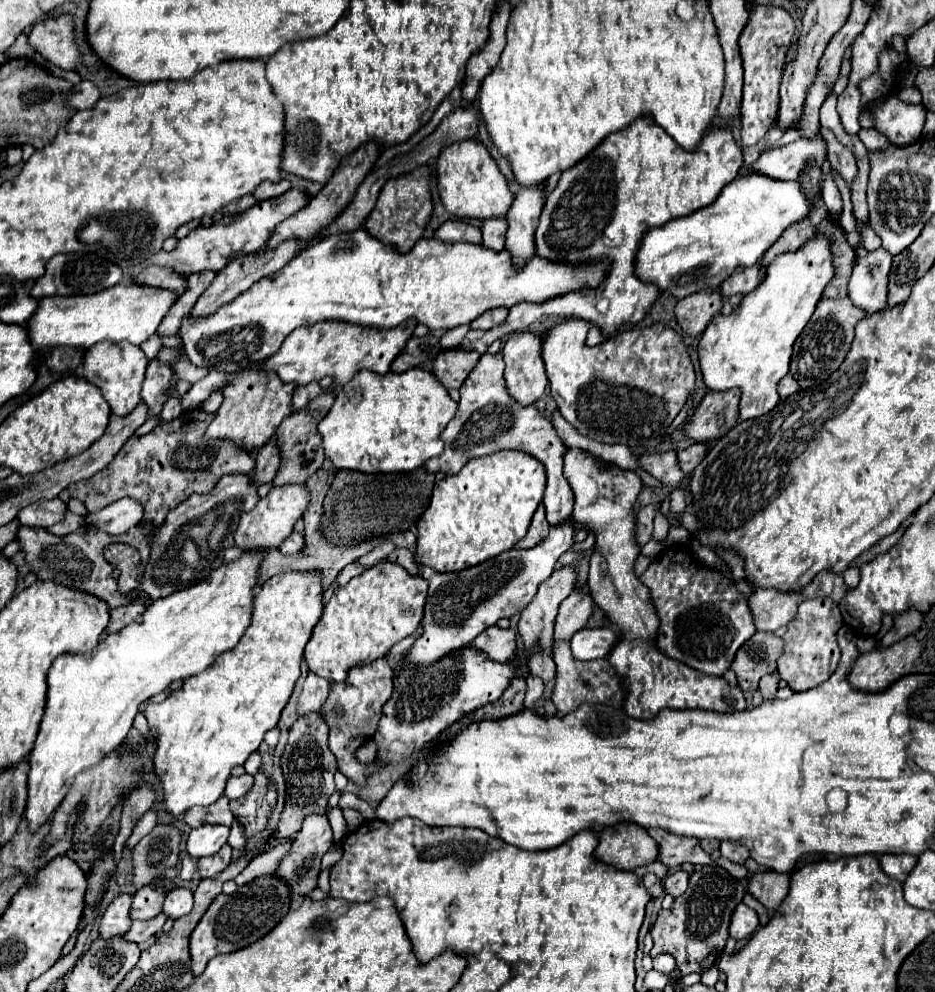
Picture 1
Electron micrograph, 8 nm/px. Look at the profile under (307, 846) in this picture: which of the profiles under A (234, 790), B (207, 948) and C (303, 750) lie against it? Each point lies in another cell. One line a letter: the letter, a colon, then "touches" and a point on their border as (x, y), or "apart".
A: apart
B: touches (286, 884)
C: touches (304, 817)

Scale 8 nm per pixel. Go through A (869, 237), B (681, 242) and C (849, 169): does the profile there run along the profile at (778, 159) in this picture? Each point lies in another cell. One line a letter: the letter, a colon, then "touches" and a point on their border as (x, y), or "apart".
A: apart
B: touches (770, 177)
C: touches (826, 145)

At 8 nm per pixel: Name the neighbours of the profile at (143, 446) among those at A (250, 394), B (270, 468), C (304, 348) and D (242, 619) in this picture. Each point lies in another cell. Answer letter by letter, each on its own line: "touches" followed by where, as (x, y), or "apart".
A: touches (225, 438)
B: touches (254, 463)
C: apart
D: apart

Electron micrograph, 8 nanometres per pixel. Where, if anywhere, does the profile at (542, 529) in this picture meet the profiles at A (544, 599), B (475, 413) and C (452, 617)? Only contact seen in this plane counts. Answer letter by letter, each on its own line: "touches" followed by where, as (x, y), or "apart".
A: apart
B: touches (545, 514)
C: touches (535, 544)

